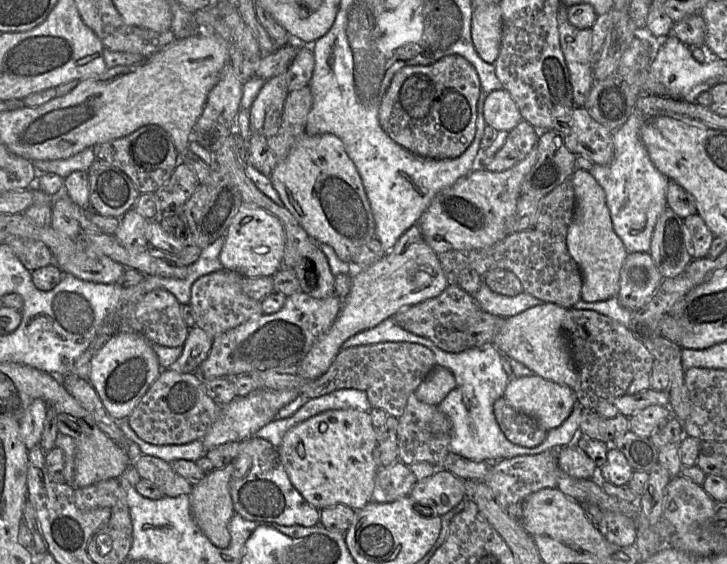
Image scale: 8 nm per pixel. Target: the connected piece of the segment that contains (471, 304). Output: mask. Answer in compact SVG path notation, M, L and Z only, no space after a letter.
M449 285L437 297L399 310L391 318L394 322L413 334L426 337L439 349L460 353L470 349L468 329L473 317L481 311L473 295L464 292L458 285Z

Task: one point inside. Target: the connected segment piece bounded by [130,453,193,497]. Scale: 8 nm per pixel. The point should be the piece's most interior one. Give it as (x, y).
(153, 469)

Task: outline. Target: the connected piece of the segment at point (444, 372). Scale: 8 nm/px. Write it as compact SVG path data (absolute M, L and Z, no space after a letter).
M436 366L416 390L416 397L427 404L438 406L456 388L456 380L448 368Z

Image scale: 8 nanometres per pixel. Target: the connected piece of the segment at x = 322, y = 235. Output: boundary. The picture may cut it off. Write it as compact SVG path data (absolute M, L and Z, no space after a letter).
M304 133L274 168L270 180L282 205L312 240L331 246L341 261L352 264L356 249L376 236L374 217L361 177L337 136Z

